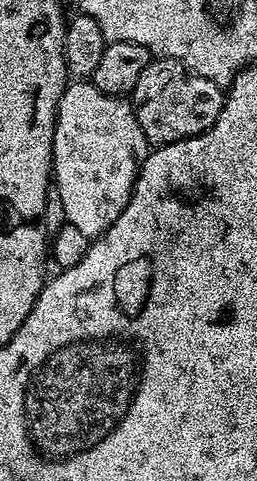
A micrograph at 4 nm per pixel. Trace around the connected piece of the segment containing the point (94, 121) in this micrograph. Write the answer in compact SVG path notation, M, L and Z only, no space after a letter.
M75 79L63 90L55 112L53 184L60 192L66 224L94 239L125 211L135 192L135 176L149 146L126 96L114 97L87 79Z

